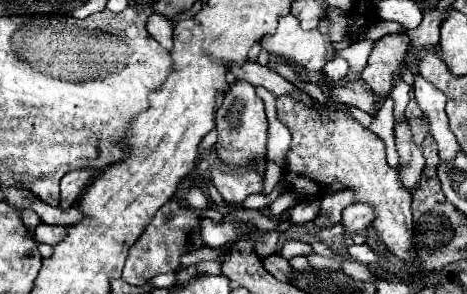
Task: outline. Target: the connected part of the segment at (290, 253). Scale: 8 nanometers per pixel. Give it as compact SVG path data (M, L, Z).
M289 243L289 245L283 245L283 249L281 249L281 255L283 255L285 259L293 259L293 257L297 257L297 255L307 257L307 255L311 255L311 253L313 253L313 247L307 245L307 243Z

